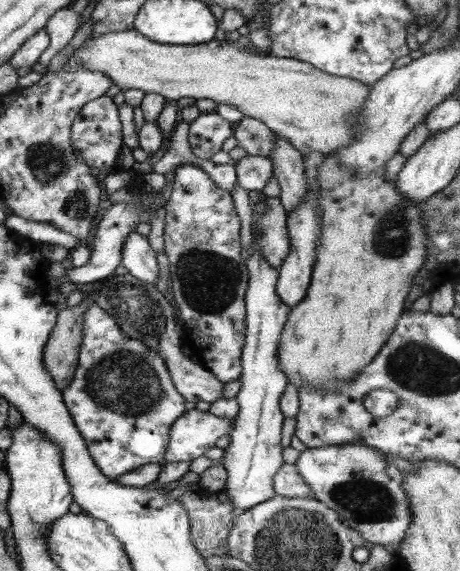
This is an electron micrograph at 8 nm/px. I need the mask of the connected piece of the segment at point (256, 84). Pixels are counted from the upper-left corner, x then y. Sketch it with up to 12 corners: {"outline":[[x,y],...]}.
{"outline":[[135,28],[73,51],[121,91],[210,99],[301,155],[355,140],[371,86]]}

